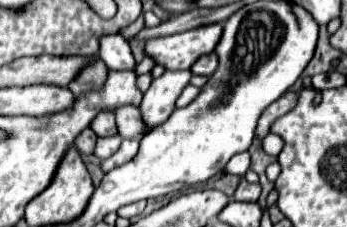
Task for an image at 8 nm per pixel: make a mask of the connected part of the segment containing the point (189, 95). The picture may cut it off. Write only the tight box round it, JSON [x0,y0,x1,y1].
[177,85,199,107]

